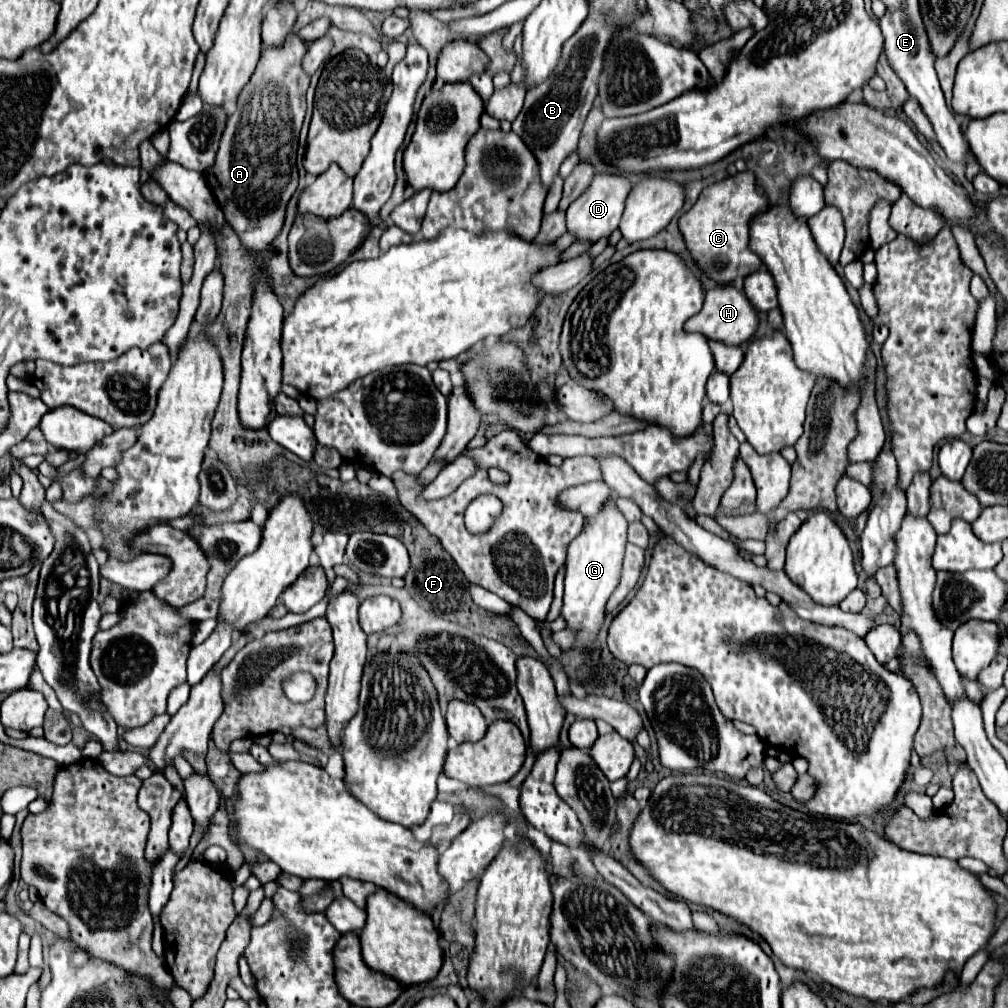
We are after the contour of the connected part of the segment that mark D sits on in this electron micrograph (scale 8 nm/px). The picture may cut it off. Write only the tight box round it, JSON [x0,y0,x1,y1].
[567,174,631,242]

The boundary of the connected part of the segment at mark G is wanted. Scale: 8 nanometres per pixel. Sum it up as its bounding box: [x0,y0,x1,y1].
[561,498,627,644]

